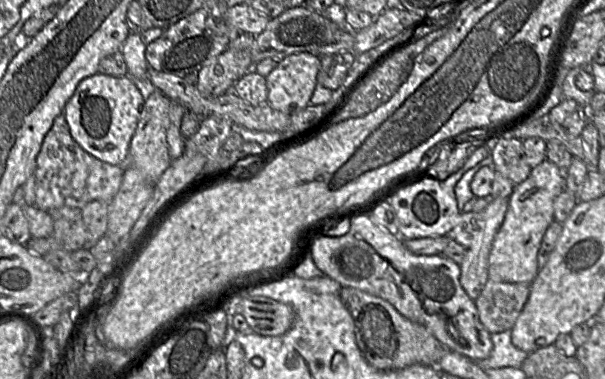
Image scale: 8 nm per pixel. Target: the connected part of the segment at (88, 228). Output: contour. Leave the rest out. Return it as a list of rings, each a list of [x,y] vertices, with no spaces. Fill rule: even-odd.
[[[62,112],[58,115],[43,140],[34,170],[35,206],[48,212],[54,231],[46,238],[30,238],[25,244],[26,249],[33,254],[44,256],[53,250],[72,252],[80,249],[90,250],[95,246],[106,233],[109,203],[119,190],[123,171],[122,167],[101,161],[86,152],[71,136],[65,114]]]

